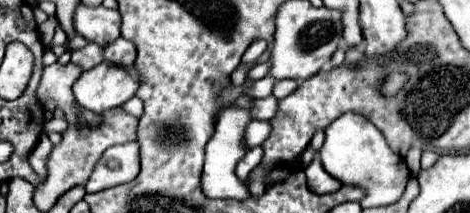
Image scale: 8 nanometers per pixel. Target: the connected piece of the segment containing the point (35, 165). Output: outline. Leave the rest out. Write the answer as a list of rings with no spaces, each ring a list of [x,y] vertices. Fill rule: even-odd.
[[[43,133],[43,135],[39,137],[39,143],[35,145],[35,149],[33,149],[31,155],[29,155],[29,165],[31,165],[31,169],[33,169],[37,175],[41,175],[41,177],[47,175],[45,163],[47,163],[47,157],[49,157],[49,151],[51,151],[51,149],[53,149],[53,145],[51,145],[49,137]]]

